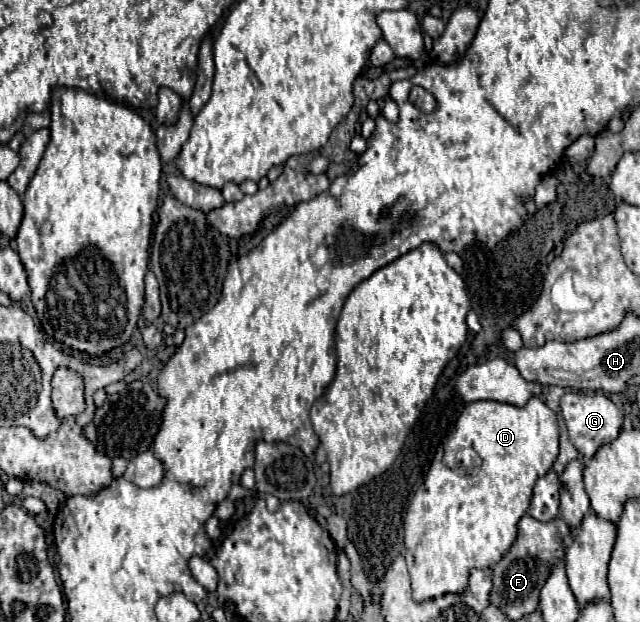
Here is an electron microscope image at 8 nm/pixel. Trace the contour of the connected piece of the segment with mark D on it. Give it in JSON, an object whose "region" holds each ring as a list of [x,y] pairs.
{"region":[[[533,397],[525,407],[499,401],[473,401],[457,419],[455,435],[443,449],[443,459],[432,461],[425,483],[415,491],[405,515],[405,561],[415,603],[445,593],[463,593],[471,569],[489,569],[509,551],[517,537],[517,523],[529,509],[535,481],[545,475],[557,459],[557,417],[539,397]]]}

